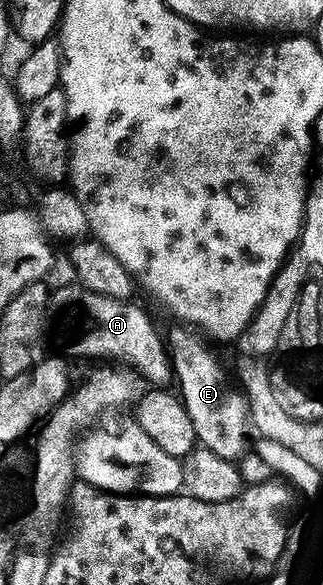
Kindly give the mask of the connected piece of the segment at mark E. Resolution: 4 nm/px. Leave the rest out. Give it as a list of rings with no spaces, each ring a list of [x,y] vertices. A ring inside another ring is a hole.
[[[183,323],[175,325],[167,331],[167,345],[177,385],[179,381],[179,397],[193,420],[196,438],[214,454],[237,461],[251,443],[251,410],[246,394],[229,379],[210,342],[198,330]]]

